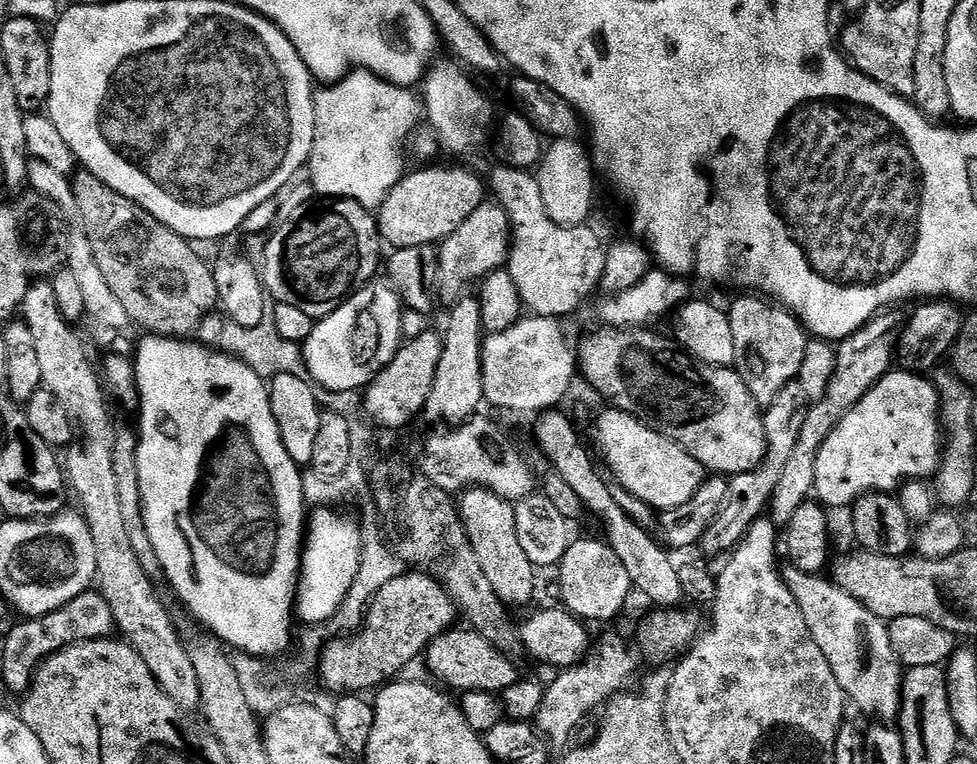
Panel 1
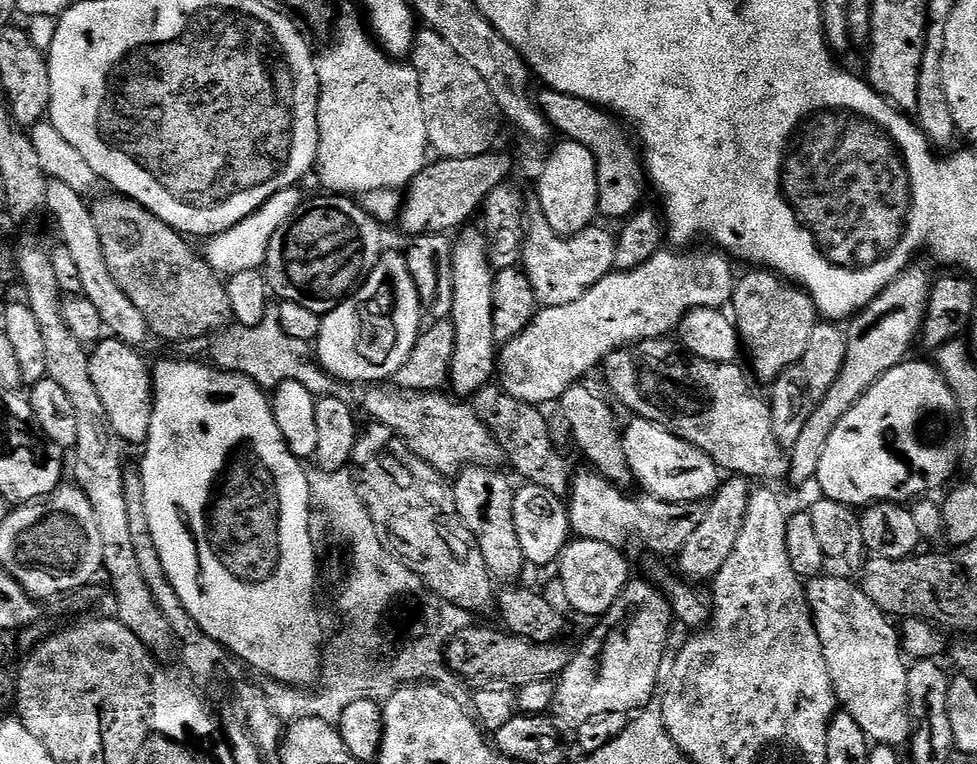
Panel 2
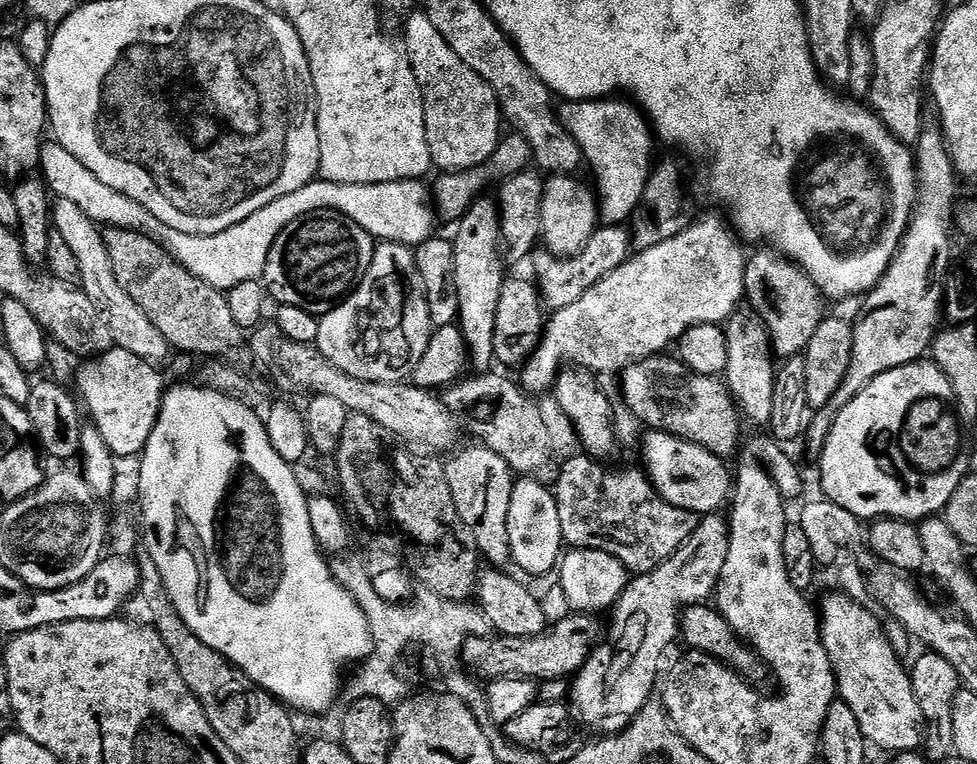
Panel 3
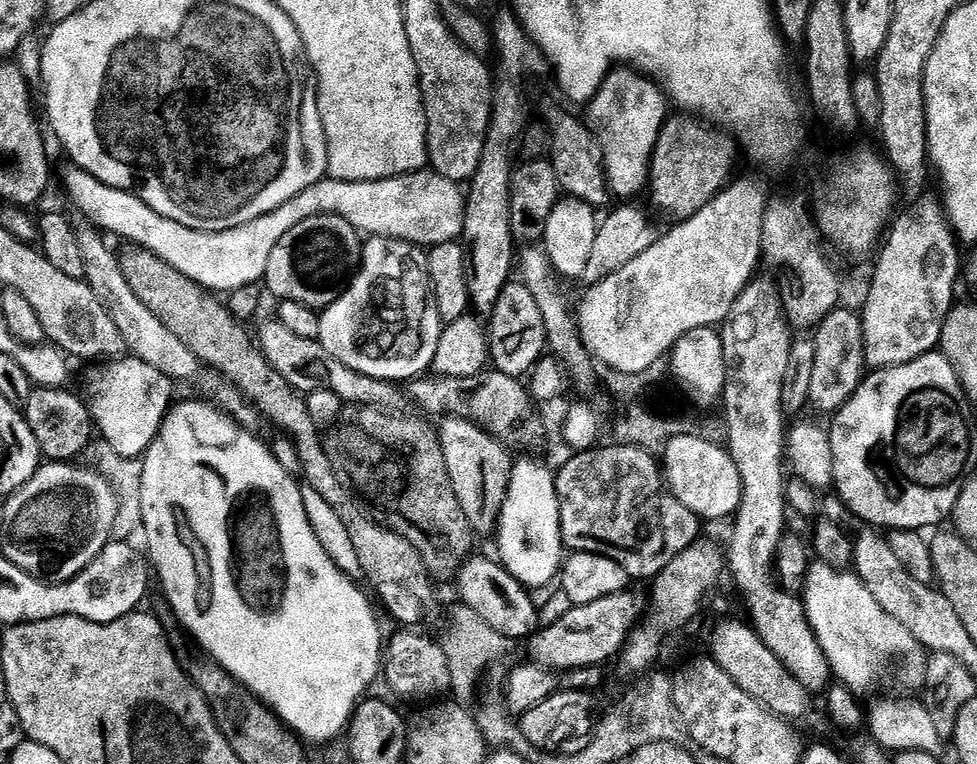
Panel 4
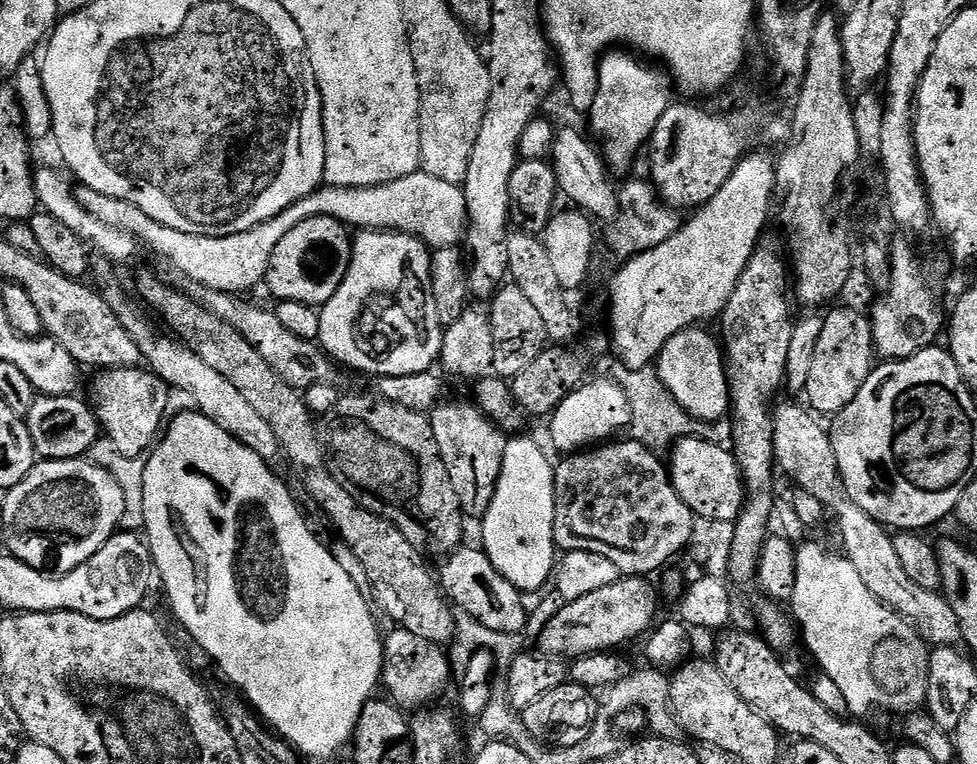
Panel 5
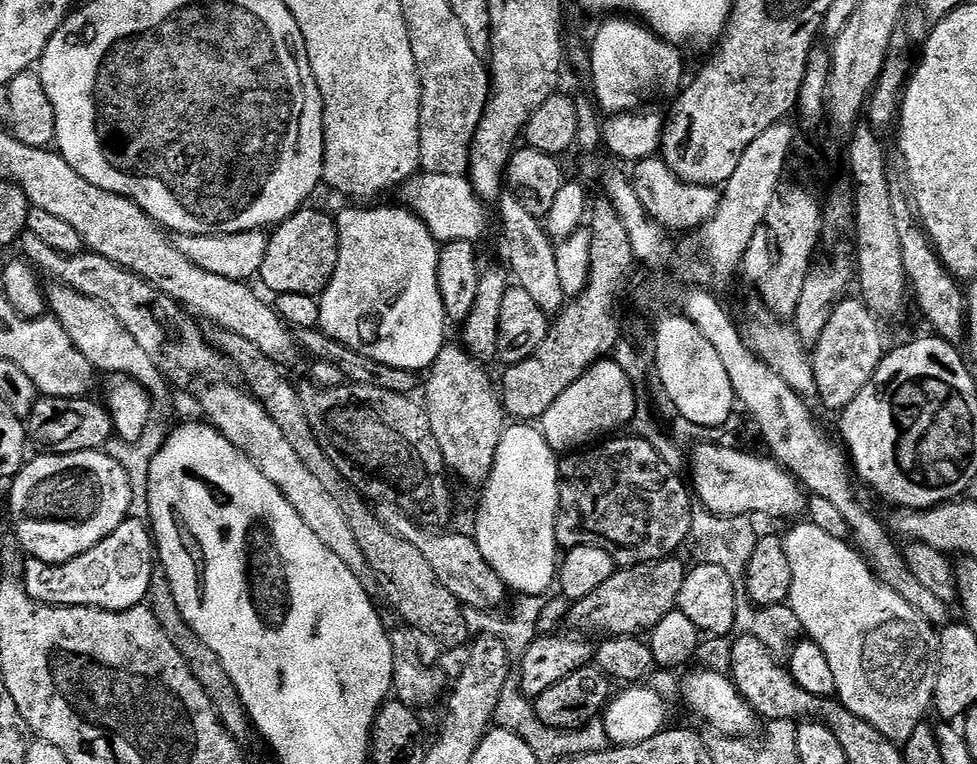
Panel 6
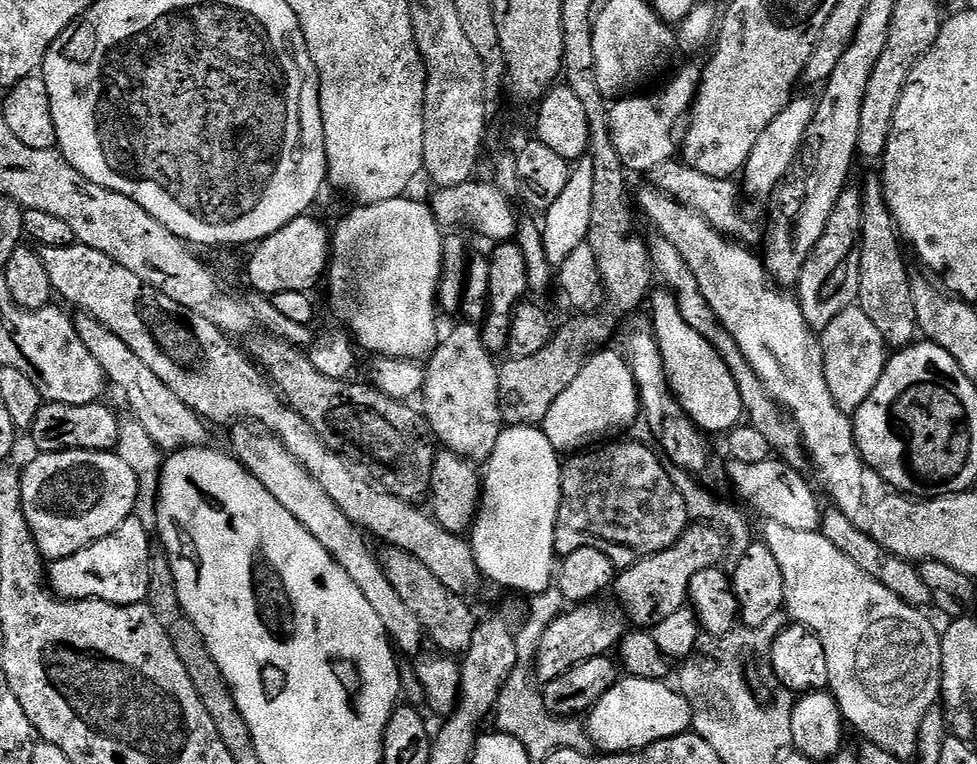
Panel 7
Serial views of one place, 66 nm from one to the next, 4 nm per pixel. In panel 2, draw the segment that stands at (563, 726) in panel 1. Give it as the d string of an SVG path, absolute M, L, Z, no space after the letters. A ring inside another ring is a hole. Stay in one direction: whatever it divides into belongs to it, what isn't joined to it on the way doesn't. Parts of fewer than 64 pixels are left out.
M633 579L625 586L624 593L614 602L608 615L603 617L602 624L604 628L594 629L585 638L584 645L574 652L558 677L550 712L561 725L564 723L568 728L580 728L599 716L610 715L611 712L616 716L622 715L623 712L639 713L653 703L662 680L662 669L665 667L664 647L668 644L668 631L671 630L672 624L674 625L674 617L672 605L659 587L652 585L651 588L644 581Z

